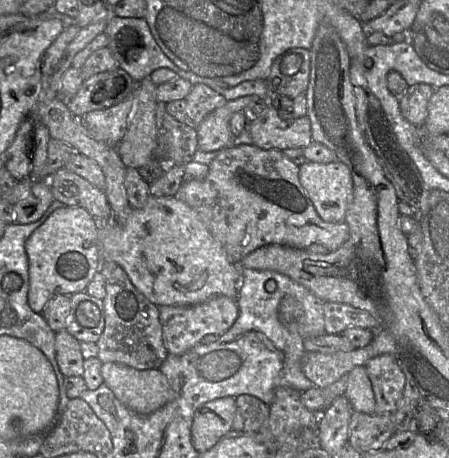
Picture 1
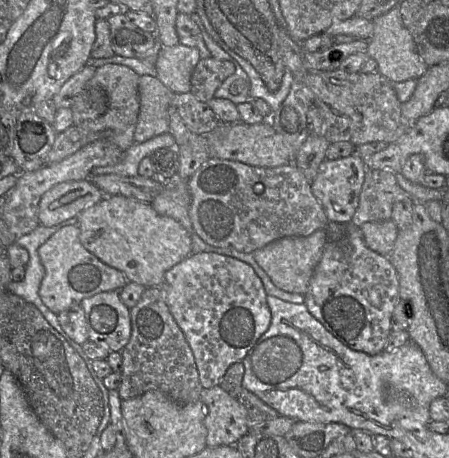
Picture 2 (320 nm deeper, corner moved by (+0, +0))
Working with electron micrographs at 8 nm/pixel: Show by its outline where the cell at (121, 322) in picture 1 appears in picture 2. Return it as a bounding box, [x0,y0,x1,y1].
[118,287,203,404]

